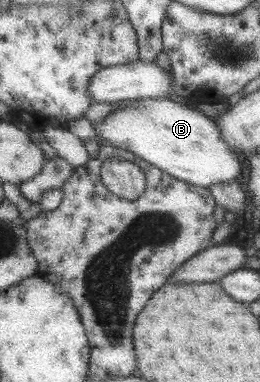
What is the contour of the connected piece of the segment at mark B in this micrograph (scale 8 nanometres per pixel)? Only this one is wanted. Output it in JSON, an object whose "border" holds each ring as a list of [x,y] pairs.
{"border":[[[167,98],[141,99],[129,102],[126,107],[113,106],[103,121],[93,125],[93,130],[99,142],[125,149],[179,181],[206,188],[211,184],[227,180],[239,181],[240,171],[244,165],[242,159],[233,154],[233,151],[229,152],[228,145],[219,136],[216,123],[209,118],[199,110],[186,107],[185,104],[174,103]]]}

